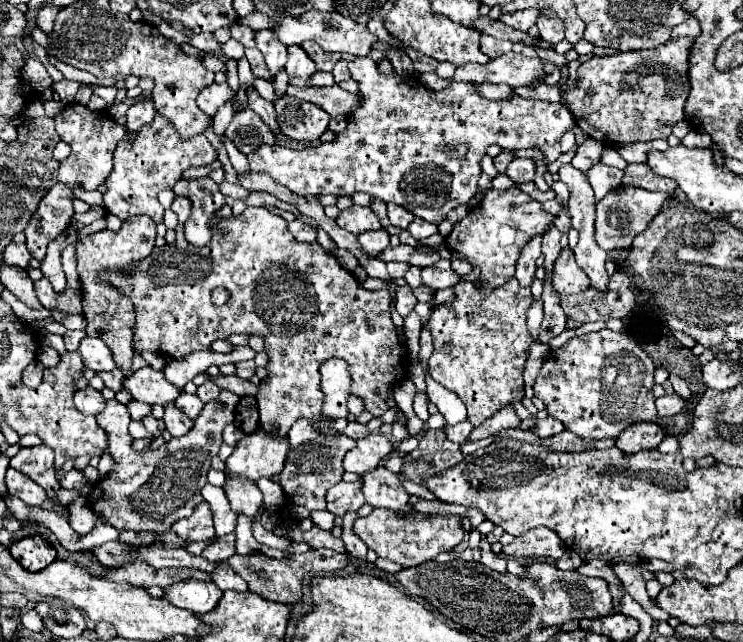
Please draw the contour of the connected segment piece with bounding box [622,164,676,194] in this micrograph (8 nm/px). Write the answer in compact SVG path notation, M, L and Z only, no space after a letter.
M628 164L624 170L622 184L638 186L638 188L652 190L652 192L668 192L668 194L672 194L676 188L674 180L654 176L654 172L646 164Z

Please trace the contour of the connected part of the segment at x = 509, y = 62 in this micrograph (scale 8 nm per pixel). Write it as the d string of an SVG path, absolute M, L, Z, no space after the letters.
M506 54L490 64L462 64L454 72L454 82L490 82L508 86L528 86L532 82L542 82L546 78L544 64L540 58L526 58L522 54Z

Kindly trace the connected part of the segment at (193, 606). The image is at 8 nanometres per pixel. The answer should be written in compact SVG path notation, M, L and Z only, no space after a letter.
M186 580L174 584L172 588L166 588L164 596L178 608L188 608L196 614L208 614L216 608L222 594L224 592L214 582Z

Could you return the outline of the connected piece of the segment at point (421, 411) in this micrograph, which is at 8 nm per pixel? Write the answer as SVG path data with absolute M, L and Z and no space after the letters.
M416 392L416 396L414 396L414 404L412 404L412 408L414 408L414 412L416 412L416 416L420 418L420 420L428 420L428 396L426 396L426 392Z

